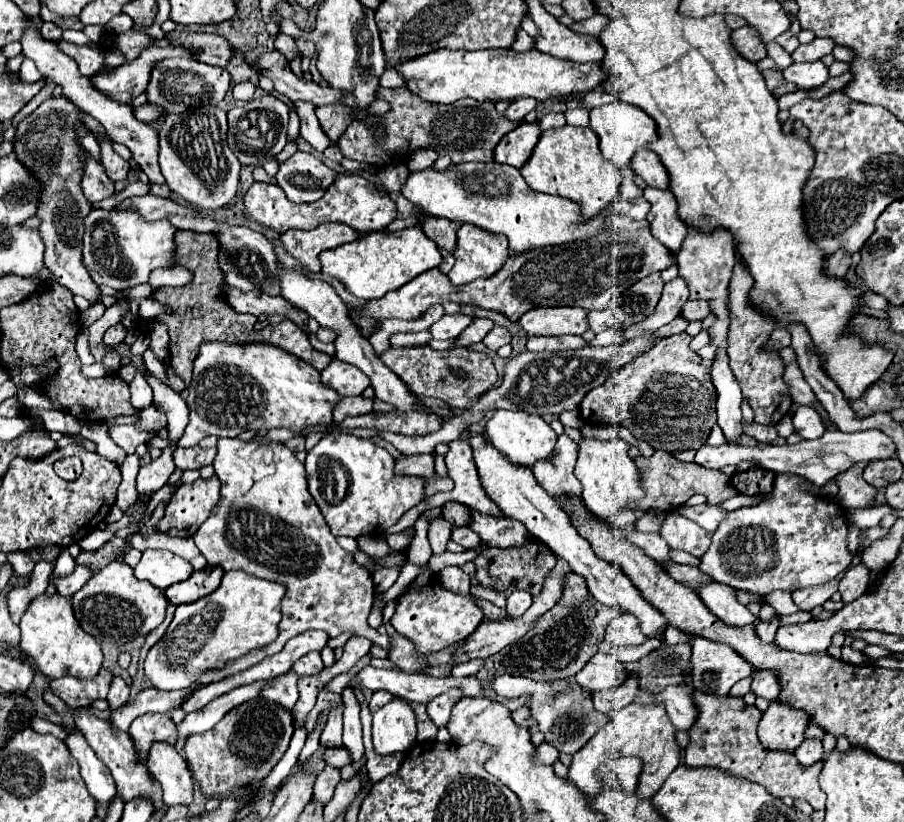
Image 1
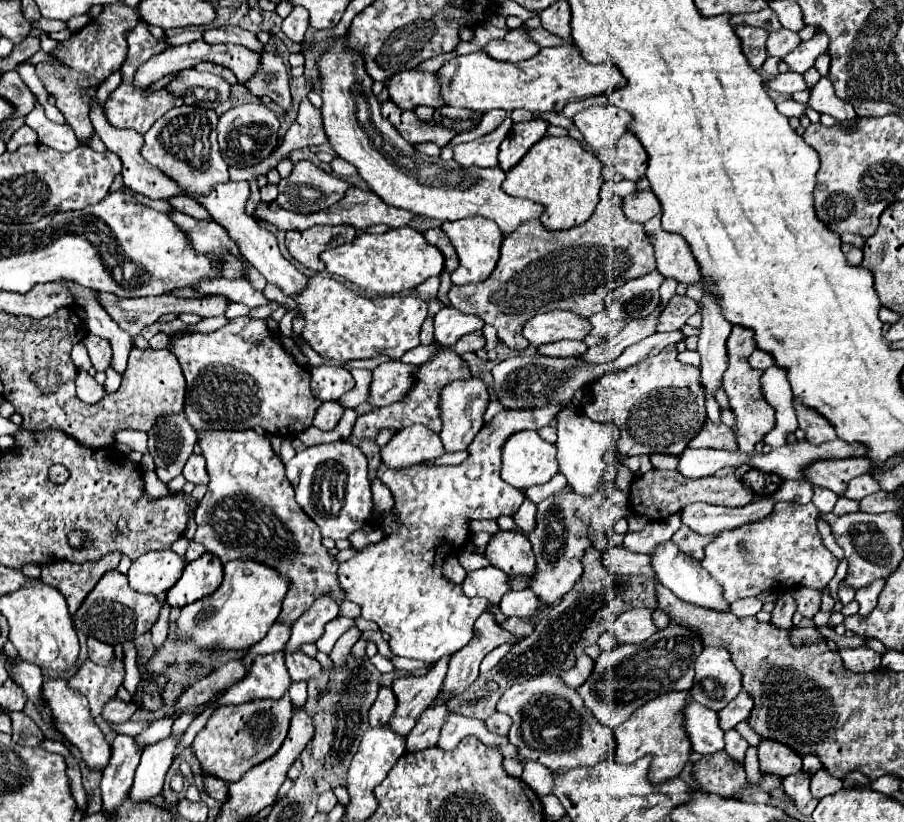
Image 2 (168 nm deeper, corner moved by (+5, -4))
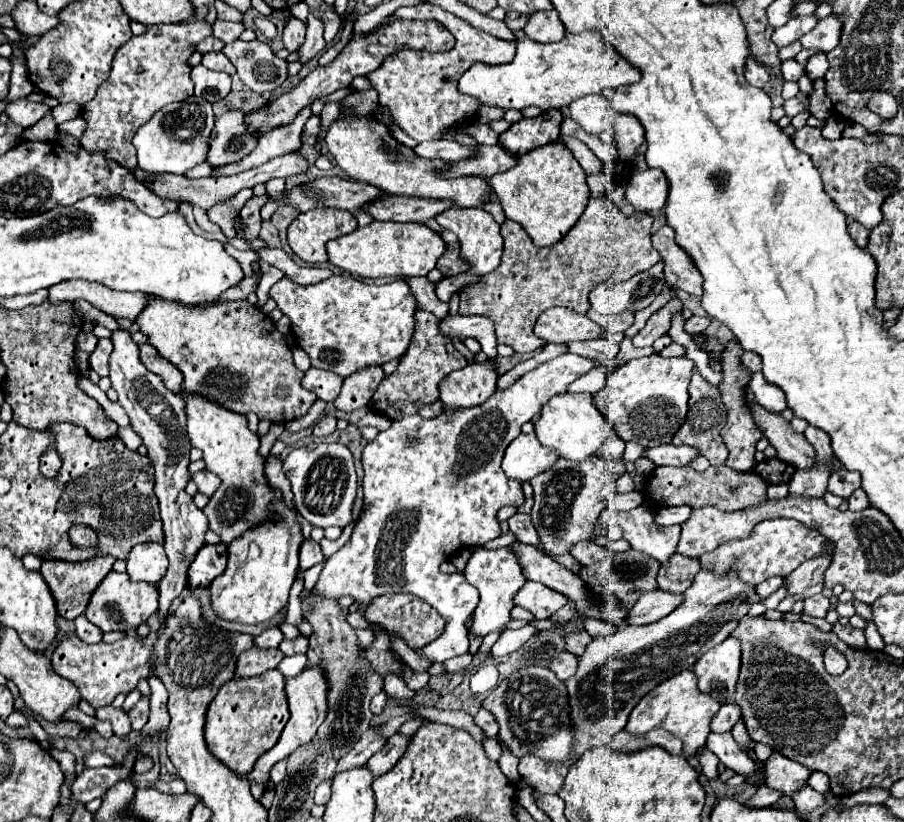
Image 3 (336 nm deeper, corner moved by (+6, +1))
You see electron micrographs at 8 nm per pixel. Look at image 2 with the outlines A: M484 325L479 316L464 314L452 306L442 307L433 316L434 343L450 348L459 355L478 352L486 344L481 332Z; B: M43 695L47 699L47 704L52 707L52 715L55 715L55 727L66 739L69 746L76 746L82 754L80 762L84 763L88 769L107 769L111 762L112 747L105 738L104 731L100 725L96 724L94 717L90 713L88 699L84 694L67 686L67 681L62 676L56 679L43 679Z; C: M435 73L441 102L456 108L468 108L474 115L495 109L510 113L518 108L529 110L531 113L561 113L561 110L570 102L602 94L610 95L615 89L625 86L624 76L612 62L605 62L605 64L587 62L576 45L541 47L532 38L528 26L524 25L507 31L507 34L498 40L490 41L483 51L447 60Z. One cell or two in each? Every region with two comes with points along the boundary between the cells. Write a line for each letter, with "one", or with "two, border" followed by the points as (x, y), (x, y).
A: two, border (480, 331), (475, 330), (465, 333), (450, 348)
B: one
C: two, border (541, 47), (533, 57), (519, 61), (502, 60), (483, 51)

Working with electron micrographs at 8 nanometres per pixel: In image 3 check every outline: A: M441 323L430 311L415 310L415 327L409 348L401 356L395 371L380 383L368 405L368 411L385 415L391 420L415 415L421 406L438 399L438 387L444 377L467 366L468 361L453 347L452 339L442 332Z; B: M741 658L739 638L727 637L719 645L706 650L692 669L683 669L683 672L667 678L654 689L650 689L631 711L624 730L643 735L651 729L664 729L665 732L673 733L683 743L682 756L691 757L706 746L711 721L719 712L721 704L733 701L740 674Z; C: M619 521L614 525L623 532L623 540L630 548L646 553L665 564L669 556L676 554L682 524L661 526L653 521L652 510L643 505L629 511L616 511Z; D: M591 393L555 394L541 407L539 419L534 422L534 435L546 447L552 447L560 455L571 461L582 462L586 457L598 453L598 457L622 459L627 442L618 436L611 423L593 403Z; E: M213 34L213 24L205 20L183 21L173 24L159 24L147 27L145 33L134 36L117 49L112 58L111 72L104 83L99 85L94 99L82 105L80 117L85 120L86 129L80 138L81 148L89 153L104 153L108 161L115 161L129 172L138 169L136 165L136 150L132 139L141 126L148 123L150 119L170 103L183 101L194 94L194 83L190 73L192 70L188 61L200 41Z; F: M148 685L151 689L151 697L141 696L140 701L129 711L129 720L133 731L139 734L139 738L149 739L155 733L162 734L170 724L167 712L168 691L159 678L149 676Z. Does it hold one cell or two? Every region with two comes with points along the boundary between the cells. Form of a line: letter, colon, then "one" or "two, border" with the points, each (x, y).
A: one
B: two, border (692, 669), (698, 688), (721, 703)
C: one
D: two, border (612, 428), (602, 445), (594, 452)
E: one
F: two, border (150, 698), (147, 719), (139, 733)

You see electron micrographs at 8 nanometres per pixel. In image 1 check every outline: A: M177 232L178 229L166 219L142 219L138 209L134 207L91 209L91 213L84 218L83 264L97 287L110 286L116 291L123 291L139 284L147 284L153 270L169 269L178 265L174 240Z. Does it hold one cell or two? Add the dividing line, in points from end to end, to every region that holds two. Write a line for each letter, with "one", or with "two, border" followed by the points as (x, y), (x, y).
A: one

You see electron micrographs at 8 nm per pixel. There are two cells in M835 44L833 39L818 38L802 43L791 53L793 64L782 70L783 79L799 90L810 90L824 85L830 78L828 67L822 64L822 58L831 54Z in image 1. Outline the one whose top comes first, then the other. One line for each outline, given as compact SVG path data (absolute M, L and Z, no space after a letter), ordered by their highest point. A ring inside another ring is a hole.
M818 38L808 43L802 43L791 53L791 59L795 63L822 61L822 58L831 54L835 44L833 39Z
M822 61L795 63L782 70L783 79L799 90L810 90L824 85L830 78L828 67Z

